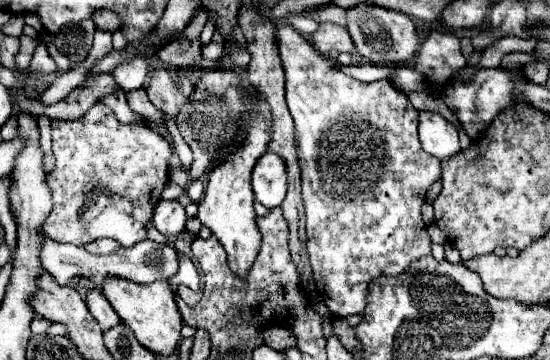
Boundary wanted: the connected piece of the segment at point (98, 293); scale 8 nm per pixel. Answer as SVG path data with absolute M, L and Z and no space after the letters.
M92 288L92 290L88 292L88 296L86 296L86 306L88 306L90 314L98 320L98 324L100 324L102 330L108 330L108 328L120 324L120 318L118 318L118 314L116 314L116 310L114 310L114 308L110 306L110 302L104 298L102 290Z

